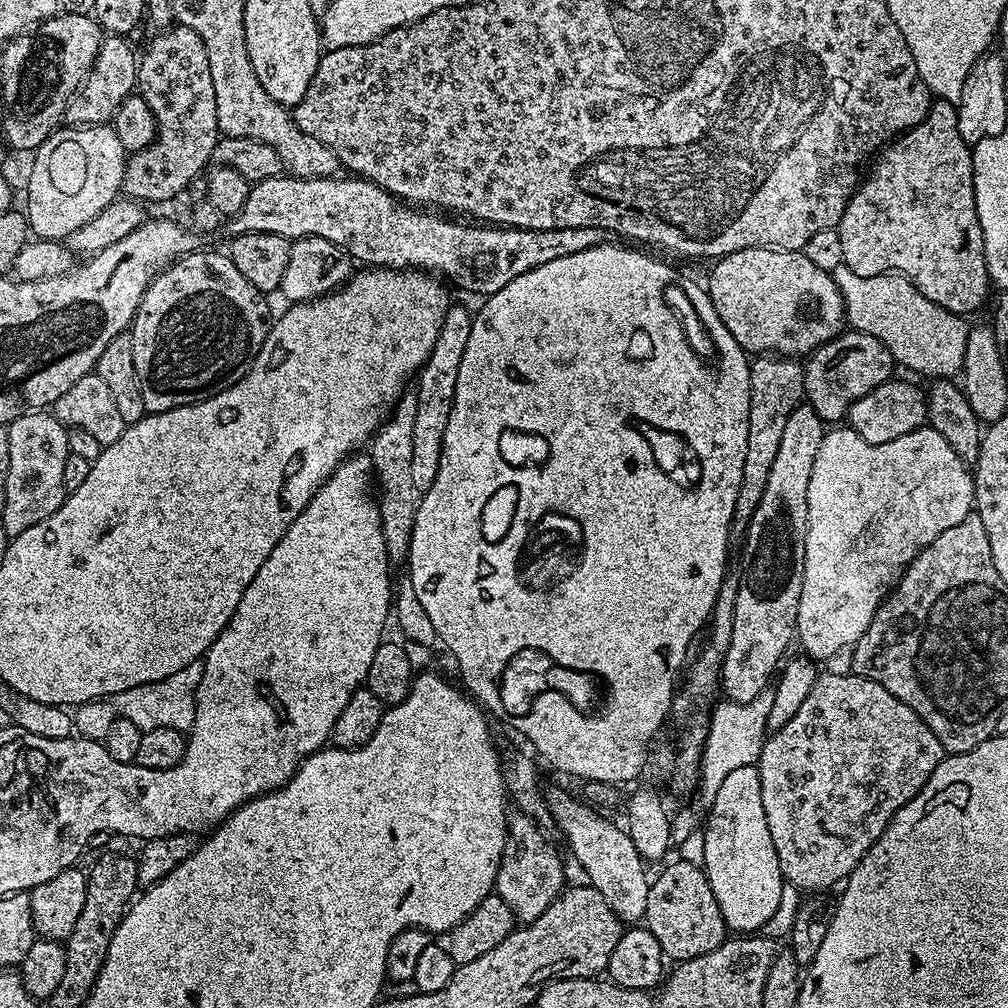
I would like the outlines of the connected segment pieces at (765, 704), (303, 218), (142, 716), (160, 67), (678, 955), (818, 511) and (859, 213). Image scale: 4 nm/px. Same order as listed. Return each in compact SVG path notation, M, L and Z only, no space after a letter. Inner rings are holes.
M764 689L750 702L719 701L709 715L708 732L703 746L700 760L700 779L698 791L693 797L694 802L682 809L671 819L672 838L675 843L680 843L695 830L701 827L702 821L714 804L719 787L723 779L739 767L755 764L760 761L762 746L768 737L768 717L774 701L773 689Z
M281 174L274 178L266 178L265 180L255 181L248 189L248 197L246 198L246 206L242 206L242 210L238 210L234 215L227 217L226 228L228 224L229 237L241 236L247 232L265 232L266 234L278 234L284 236L293 242L306 238L307 236L317 236L318 238L326 238L326 242L334 242L334 246L343 248L353 261L362 263L364 266L374 268L395 268L397 270L419 270L429 274L435 274L437 277L443 278L445 281L453 280L460 288L465 288L468 292L477 292L480 298L487 298L495 294L498 290L502 290L502 286L506 286L510 282L514 282L514 278L518 278L522 274L526 274L530 270L534 270L538 266L546 266L546 262L555 262L557 258L566 258L569 254L580 254L582 250L590 250L594 246L605 243L606 233L603 228L595 228L594 226L570 226L569 228L555 228L554 230L530 230L529 228L509 228L507 226L472 226L476 228L467 228L464 224L459 224L459 219L449 218L444 214L437 214L432 210L421 210L419 207L413 206L411 203L405 202L397 197L392 196L384 188L379 188L374 182L365 180L355 174L337 174L327 176L326 178L302 178L301 176L293 176L291 174Z
M199 659L190 666L178 670L178 674L170 674L170 678L122 690L117 696L111 697L110 704L117 717L134 722L134 726L145 732L155 728L173 728L187 733L196 717L196 691L202 682L203 673L204 660Z
M178 26L173 30L176 37L182 38L178 42L178 51L171 31L160 30L149 42L148 49L139 53L136 65L138 95L154 114L156 138L141 152L133 152L127 157L122 192L125 197L148 206L174 199L200 171L203 173L212 160L216 141L222 136L216 108L213 112L188 112L188 108L192 108L188 106L188 74L192 74L192 78L206 76L202 68L206 46L198 38L192 38L193 32L189 28ZM184 38L192 38L192 41L187 42Z
M679 858L673 860L673 864L666 865L657 876L655 873L649 883L643 923L652 931L654 938L658 938L658 946L662 946L665 957L679 962L718 950L730 929L724 923L722 910L718 910L714 890L710 890L703 867Z
M836 426L825 431L822 446L818 446L818 455L814 457L814 470L810 470L810 490L806 490L806 506L808 507L808 529L806 530L806 558L804 559L804 581L802 582L802 598L798 598L798 618L794 629L803 651L816 662L828 660L839 652L847 653L866 634L874 614L880 609L888 593L900 583L904 570L923 548L930 546L938 534L950 530L950 526L958 526L962 518L973 515L976 503L976 482L969 465L947 442L940 439L938 430L925 426L910 434L902 434L902 438L894 438L890 442L871 444L860 437L854 429L847 426Z
M933 99L926 118L922 118L922 122L909 132L897 136L879 153L878 159L871 165L872 173L870 168L850 198L838 231L842 238L843 264L854 270L854 274L905 276L922 295L930 298L930 302L951 312L965 314L978 311L987 302L990 281L984 235L974 198L972 148L962 134L958 134L956 109L957 105L949 100Z

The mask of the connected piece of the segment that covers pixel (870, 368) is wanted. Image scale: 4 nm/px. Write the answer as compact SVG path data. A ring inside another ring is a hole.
M845 330L807 357L804 364L804 400L825 422L840 422L858 398L870 394L887 380L893 379L894 361L890 350L865 332Z

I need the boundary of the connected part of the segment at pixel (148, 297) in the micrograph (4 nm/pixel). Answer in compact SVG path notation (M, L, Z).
M204 251L189 252L188 255L181 256L175 264L169 264L167 268L163 269L144 291L142 302L138 306L136 316L130 325L130 331L134 338L134 370L138 374L138 386L142 390L145 413L165 412L178 406L196 404L199 400L205 400L230 386L234 386L234 382L241 380L250 371L254 358L262 350L262 342L266 342L268 337L270 315L268 316L268 304L264 301L267 300L265 293L258 291L254 286L250 286L250 282L246 282L246 278L242 278L238 266L234 266L231 255L224 253L223 256L220 252Z

